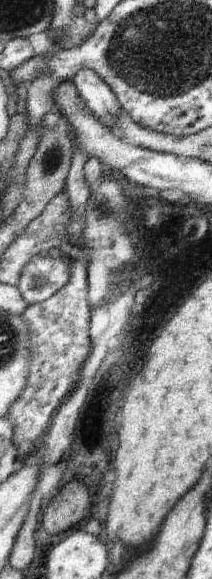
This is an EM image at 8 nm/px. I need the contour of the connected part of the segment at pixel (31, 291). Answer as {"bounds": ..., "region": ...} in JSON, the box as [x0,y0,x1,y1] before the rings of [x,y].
{"bounds":[18,255,71,305],"region":[[[37,255],[22,270],[18,287],[31,305],[45,302],[57,294],[70,280],[71,267],[68,257]]]}

